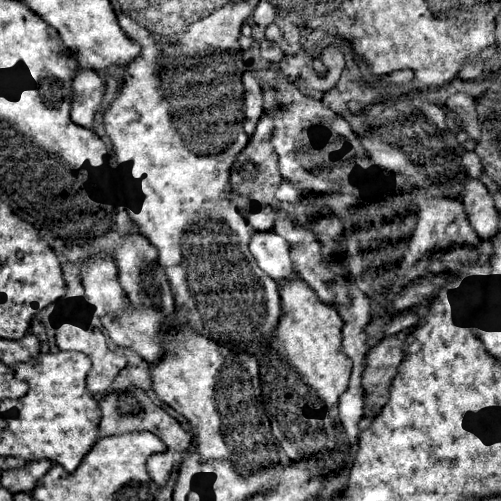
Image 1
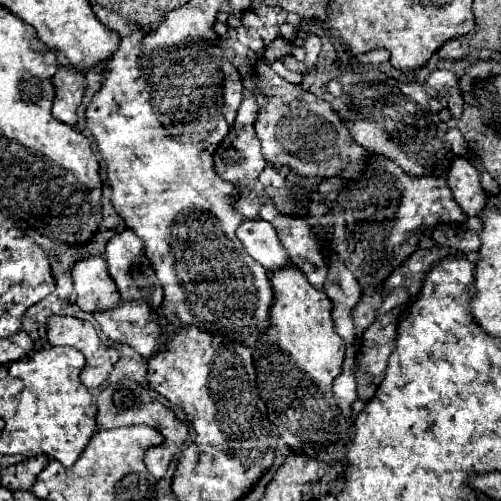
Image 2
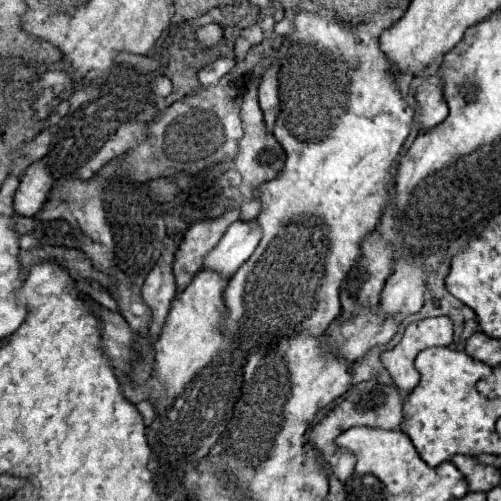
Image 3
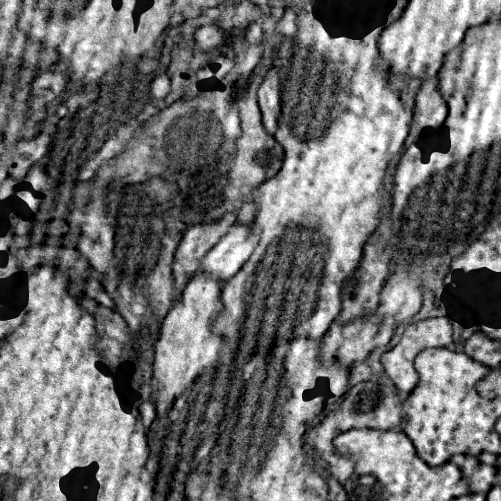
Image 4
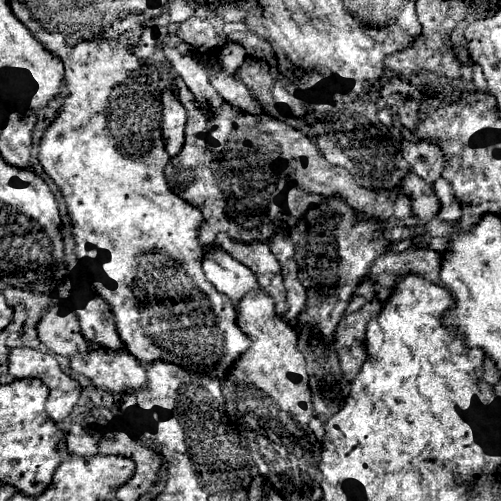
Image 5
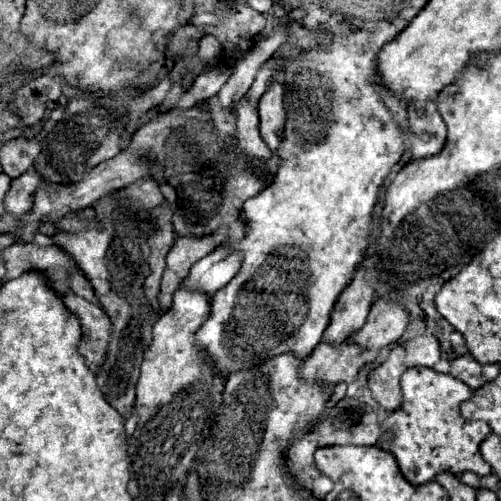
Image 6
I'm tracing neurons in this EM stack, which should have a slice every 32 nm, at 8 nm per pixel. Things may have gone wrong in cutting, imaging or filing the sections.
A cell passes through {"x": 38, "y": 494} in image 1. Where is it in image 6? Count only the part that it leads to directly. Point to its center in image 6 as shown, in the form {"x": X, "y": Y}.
{"x": 370, "y": 499}

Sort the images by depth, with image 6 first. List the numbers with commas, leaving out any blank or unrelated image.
6, 5, 4, 3, 2, 1

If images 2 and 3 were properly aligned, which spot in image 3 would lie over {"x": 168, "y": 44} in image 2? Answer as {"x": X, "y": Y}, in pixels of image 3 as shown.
{"x": 332, "y": 44}

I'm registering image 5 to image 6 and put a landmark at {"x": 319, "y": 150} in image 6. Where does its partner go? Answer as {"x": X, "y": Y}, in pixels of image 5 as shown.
{"x": 125, "y": 160}

